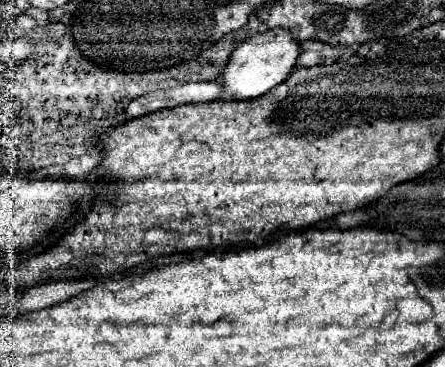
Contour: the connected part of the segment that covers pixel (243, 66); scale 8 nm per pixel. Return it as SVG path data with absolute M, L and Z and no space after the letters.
M273 29L267 33L257 33L245 39L229 57L227 65L221 71L219 85L229 93L235 101L247 101L257 99L271 91L275 85L279 85L295 67L295 59L299 55L299 43L293 39L293 35L285 29Z

